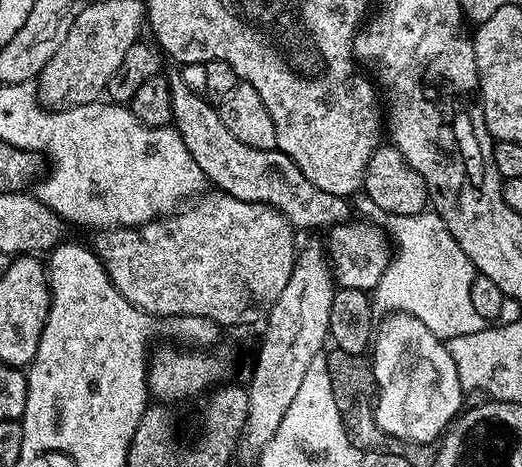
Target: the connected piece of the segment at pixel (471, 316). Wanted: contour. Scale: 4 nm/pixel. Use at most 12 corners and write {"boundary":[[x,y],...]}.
{"boundary":[[433,210],[386,216],[375,313],[447,342],[484,327],[474,263]]}

